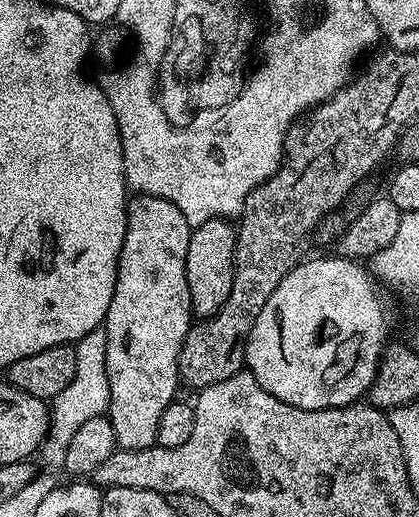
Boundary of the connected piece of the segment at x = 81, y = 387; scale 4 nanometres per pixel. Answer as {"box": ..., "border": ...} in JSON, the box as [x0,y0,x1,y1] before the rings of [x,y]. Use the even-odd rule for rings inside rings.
{"box":[41,327,111,464],"border":[[[103,327],[93,329],[85,333],[79,342],[74,344],[77,357],[77,373],[73,373],[73,381],[69,381],[60,395],[50,404],[51,427],[47,431],[47,437],[43,440],[41,456],[47,463],[62,464],[65,457],[65,449],[69,449],[69,441],[73,441],[73,433],[89,421],[89,417],[107,415],[111,398],[109,397],[109,373],[105,369],[105,341],[107,332]]]}

